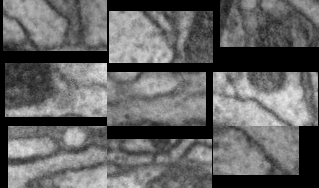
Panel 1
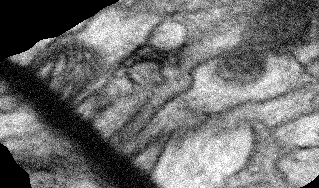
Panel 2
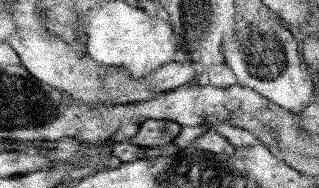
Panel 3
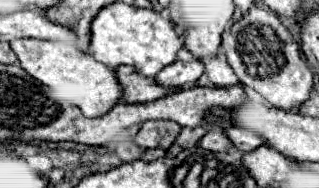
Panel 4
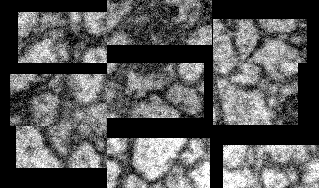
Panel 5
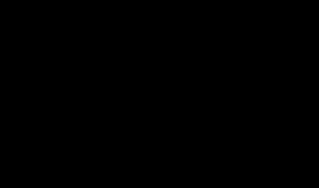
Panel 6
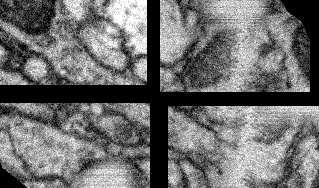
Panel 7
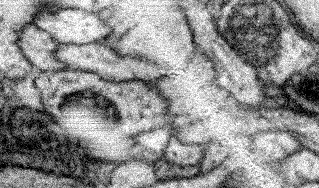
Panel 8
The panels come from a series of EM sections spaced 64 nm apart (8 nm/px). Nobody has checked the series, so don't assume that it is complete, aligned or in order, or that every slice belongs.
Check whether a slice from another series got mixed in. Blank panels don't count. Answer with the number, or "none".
5

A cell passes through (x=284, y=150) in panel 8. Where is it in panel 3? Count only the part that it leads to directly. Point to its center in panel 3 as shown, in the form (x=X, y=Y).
(x=241, y=139)

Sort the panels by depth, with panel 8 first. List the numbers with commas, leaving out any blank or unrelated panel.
8, 2, 4, 3, 7, 1

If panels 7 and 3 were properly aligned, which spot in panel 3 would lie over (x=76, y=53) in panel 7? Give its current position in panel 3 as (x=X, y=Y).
(x=91, y=111)

